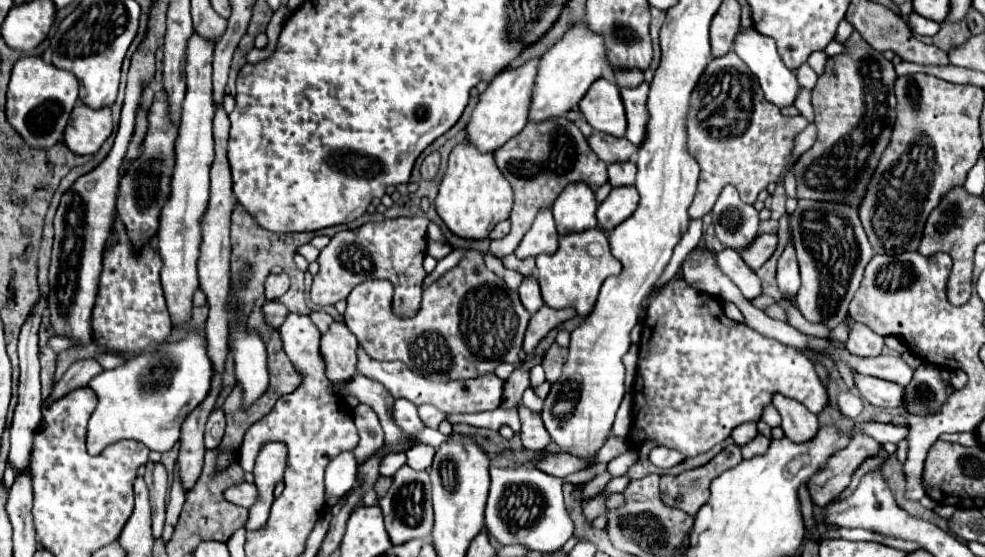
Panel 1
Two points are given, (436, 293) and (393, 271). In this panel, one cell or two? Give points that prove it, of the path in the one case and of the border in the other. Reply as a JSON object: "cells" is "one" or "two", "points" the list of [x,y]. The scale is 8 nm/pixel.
{"cells":"two","points":[[416,314],[416,311],[419,311],[420,308],[423,292]]}

